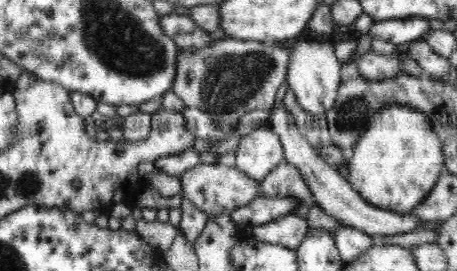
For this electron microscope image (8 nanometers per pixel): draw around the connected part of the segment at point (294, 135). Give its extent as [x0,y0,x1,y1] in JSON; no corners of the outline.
[267,103,424,239]

